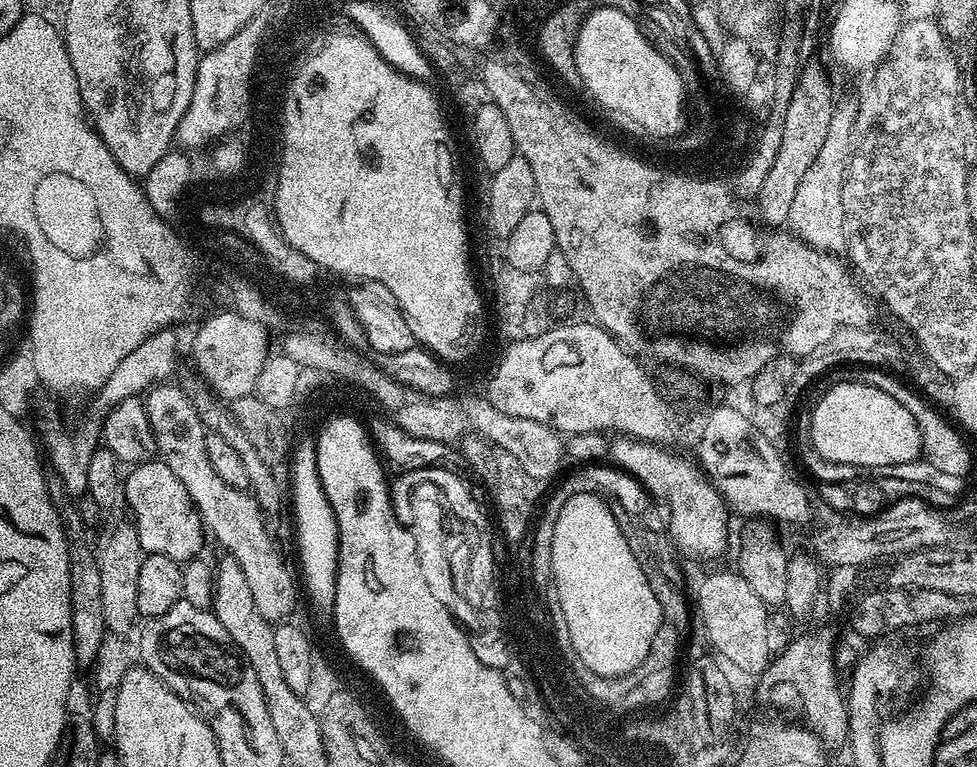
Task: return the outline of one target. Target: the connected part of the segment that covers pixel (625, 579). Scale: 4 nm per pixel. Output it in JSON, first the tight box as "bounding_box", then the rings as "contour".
{"bounding_box":[550,492,663,672],"contour":[[[595,492],[574,493],[562,506],[562,510],[558,510],[558,520],[550,525],[550,531],[552,531],[550,546],[554,550],[556,580],[561,583],[560,601],[562,601],[562,607],[568,612],[568,629],[574,633],[576,648],[578,654],[582,657],[582,662],[586,662],[586,666],[590,670],[624,672],[625,666],[636,666],[639,661],[644,659],[644,653],[650,650],[650,642],[653,636],[659,635],[663,616],[661,614],[661,607],[658,606],[658,598],[654,598],[654,590],[650,590],[650,582],[648,581],[645,565],[641,564],[638,558],[634,558],[634,550],[630,550],[628,540],[624,537],[620,529],[617,513],[614,511],[614,508],[612,512],[611,507],[613,508],[613,505],[605,497]]]}

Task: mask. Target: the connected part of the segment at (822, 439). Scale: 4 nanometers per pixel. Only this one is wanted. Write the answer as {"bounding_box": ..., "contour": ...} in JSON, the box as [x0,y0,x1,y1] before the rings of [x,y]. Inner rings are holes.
{"bounding_box":[810,381,926,470],"contour":[[[843,381],[826,390],[820,400],[811,405],[810,434],[812,448],[822,458],[836,463],[850,463],[859,470],[875,470],[882,466],[921,459],[926,445],[914,414],[897,402],[886,390],[858,381]]]}

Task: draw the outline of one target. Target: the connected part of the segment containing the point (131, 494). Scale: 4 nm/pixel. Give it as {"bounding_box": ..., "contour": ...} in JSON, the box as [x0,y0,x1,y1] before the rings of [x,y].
{"bounding_box":[122,458,206,562],"contour":[[[153,458],[144,464],[137,464],[129,476],[122,480],[122,500],[128,503],[132,511],[131,523],[136,525],[138,542],[147,555],[163,554],[177,562],[195,560],[204,548],[206,529],[204,521],[196,513],[196,504],[190,498],[186,486],[178,482],[174,470],[166,466],[163,460]]]}

